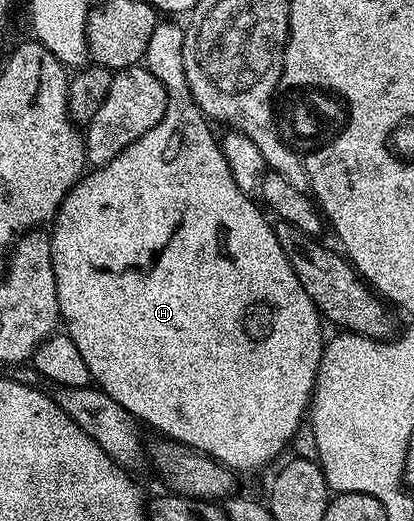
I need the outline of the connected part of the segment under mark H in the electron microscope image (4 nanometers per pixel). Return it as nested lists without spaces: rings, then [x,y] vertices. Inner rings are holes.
[[[158,20],[152,31],[152,39],[148,39],[148,51],[144,58],[145,68],[153,71],[156,79],[166,86],[166,110],[161,125],[152,127],[152,131],[144,131],[144,135],[140,135],[136,143],[124,147],[124,151],[120,151],[112,163],[91,168],[74,184],[54,216],[49,234],[52,271],[56,271],[58,316],[65,333],[72,343],[76,343],[84,364],[88,366],[91,382],[116,399],[116,403],[132,414],[135,421],[143,426],[151,425],[163,438],[178,441],[213,461],[219,461],[235,474],[254,473],[272,464],[285,451],[286,444],[297,435],[298,428],[301,425],[303,428],[320,371],[324,321],[308,291],[304,291],[300,279],[296,279],[296,271],[292,271],[292,263],[288,263],[288,255],[284,255],[284,247],[280,247],[280,239],[274,234],[271,218],[258,210],[253,196],[236,187],[236,179],[232,179],[232,171],[228,171],[228,159],[224,159],[219,138],[216,133],[214,137],[209,129],[211,126],[204,123],[202,112],[195,106],[188,79],[184,75],[182,56],[186,30],[174,21],[177,20]]]

